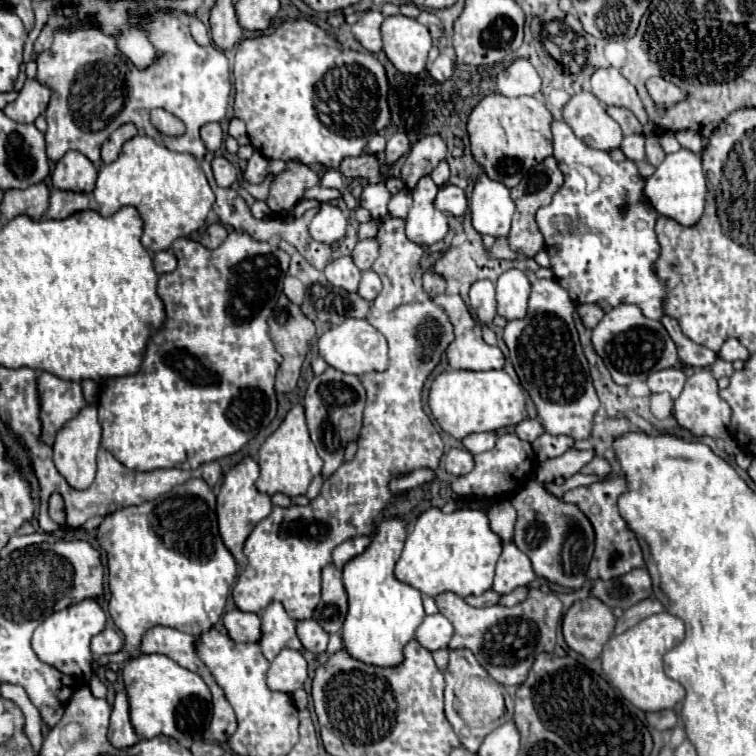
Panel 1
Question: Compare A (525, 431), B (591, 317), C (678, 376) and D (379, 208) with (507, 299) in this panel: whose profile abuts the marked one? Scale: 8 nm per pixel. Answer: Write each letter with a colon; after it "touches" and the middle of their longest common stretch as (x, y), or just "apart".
A: apart
B: apart
C: apart
D: apart

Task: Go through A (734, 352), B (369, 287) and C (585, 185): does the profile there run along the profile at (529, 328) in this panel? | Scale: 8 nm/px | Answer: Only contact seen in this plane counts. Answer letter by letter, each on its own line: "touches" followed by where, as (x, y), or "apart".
A: apart
B: apart
C: touches (564, 289)

